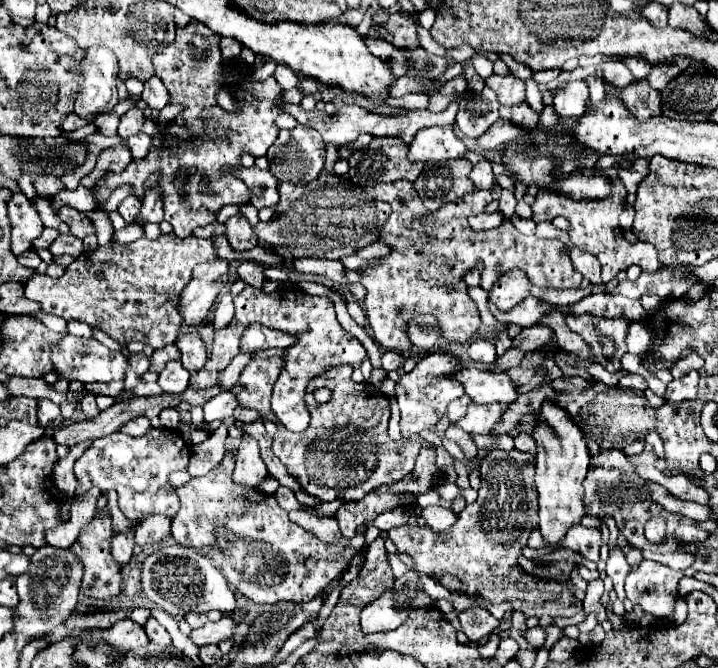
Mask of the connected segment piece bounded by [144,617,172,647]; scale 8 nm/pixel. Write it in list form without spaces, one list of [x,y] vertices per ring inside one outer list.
[[[150,617],[144,626],[145,632],[151,643],[165,647],[172,643],[171,637],[167,630],[161,626],[157,620]]]

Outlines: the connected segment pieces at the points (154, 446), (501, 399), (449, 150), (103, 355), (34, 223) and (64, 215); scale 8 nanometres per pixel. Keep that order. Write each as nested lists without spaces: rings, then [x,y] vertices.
[[[149,430],[145,436],[133,438],[121,432],[93,440],[93,444],[75,462],[75,476],[79,480],[77,494],[85,494],[97,486],[101,492],[115,490],[119,496],[121,512],[131,518],[143,518],[151,514],[163,514],[173,518],[179,510],[179,498],[169,484],[169,474],[185,470],[191,458],[189,444],[173,430]]]
[[[463,368],[453,378],[465,386],[465,394],[471,396],[475,404],[511,404],[517,400],[519,384],[511,380],[507,372],[491,374],[477,368]]]
[[[431,126],[417,132],[409,148],[409,158],[413,162],[415,160],[443,162],[443,160],[461,158],[465,150],[467,148],[461,142],[461,138],[455,134],[453,126]]]
[[[65,334],[55,346],[51,346],[51,362],[53,362],[53,372],[57,374],[57,378],[79,380],[83,384],[123,380],[129,368],[129,362],[121,352],[111,352],[95,338],[87,340],[87,338],[79,338],[73,334]]]
[[[17,192],[9,200],[11,218],[11,250],[19,256],[31,248],[31,242],[43,232],[43,222],[37,210],[27,202],[27,196]]]
[[[63,206],[59,210],[59,218],[65,222],[70,229],[70,233],[77,238],[85,238],[89,234],[93,234],[93,226],[91,222],[87,220],[87,214],[82,213],[74,208]]]

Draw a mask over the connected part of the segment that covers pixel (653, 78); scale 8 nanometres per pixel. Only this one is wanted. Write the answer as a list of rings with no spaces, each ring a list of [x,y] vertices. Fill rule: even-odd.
[[[671,64],[671,66],[655,66],[655,68],[651,70],[651,74],[647,76],[649,84],[651,84],[655,90],[663,92],[663,90],[667,88],[667,84],[669,84],[673,78],[677,78],[677,76],[671,76],[675,68],[679,68],[679,66],[675,66],[675,64]]]

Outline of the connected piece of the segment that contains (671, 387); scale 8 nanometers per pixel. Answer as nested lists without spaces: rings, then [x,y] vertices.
[[[695,370],[685,374],[683,378],[673,380],[671,384],[667,384],[667,396],[665,396],[667,402],[695,400],[697,398],[697,382],[699,382],[699,374]]]

